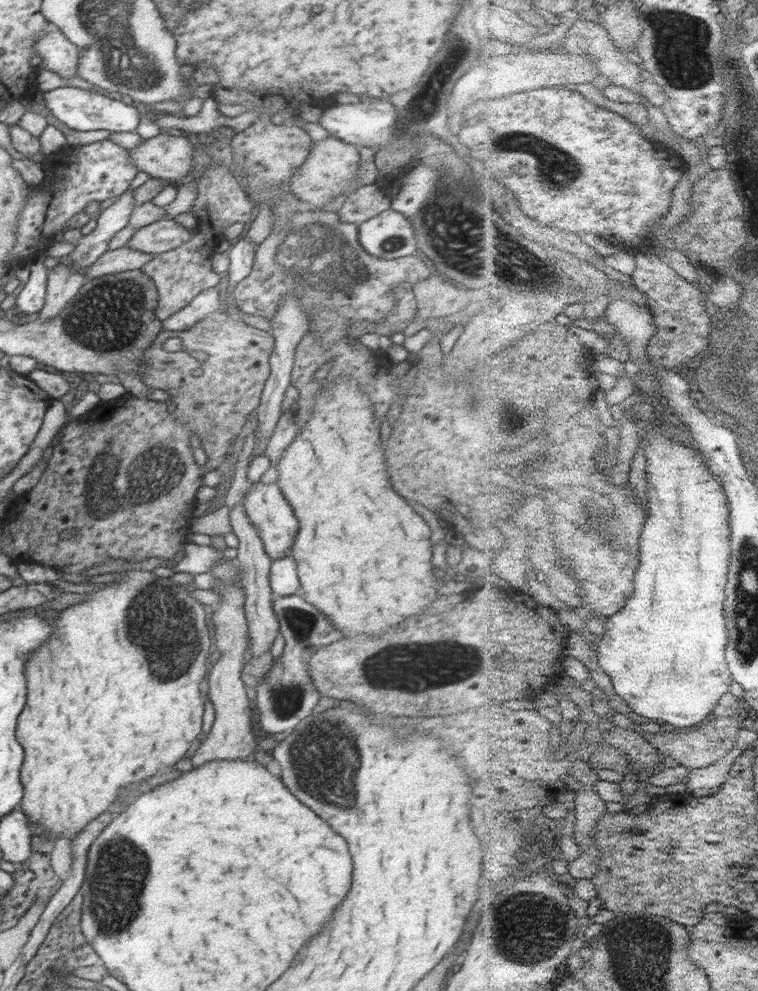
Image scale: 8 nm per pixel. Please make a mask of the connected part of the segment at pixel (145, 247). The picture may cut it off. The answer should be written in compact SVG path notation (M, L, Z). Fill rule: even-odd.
M180 214L156 220L148 226L136 229L128 240L128 248L158 257L160 253L170 254L192 238L198 230L197 217Z

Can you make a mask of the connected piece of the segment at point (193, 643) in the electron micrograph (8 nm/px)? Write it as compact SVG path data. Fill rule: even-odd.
M133 569L119 573L125 573L126 577L111 583L100 583L104 585L96 592L81 595L82 602L79 604L74 604L63 611L53 612L51 614L55 628L53 638L45 640L29 655L30 662L26 668L28 702L26 702L26 708L22 710L22 714L18 718L18 726L16 726L16 740L22 744L24 754L26 754L21 780L24 796L20 805L29 822L39 824L47 838L74 839L83 831L82 828L86 828L86 824L90 824L94 818L98 818L102 812L106 812L110 808L110 800L114 802L120 796L122 788L174 769L174 764L184 758L188 748L202 732L202 714L206 700L200 693L200 683L206 674L208 665L206 659L211 653L213 641L210 637L208 638L208 634L206 634L206 640L202 634L198 634L194 627L193 613L186 608L181 600L170 594L170 584L157 579L152 574L153 571Z

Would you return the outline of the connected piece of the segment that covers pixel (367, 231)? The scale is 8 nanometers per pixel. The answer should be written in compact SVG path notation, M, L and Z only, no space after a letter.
M389 208L358 228L362 248L373 257L392 260L418 254L414 228L397 210Z

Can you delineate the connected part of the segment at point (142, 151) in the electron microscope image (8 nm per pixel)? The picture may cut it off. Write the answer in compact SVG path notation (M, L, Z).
M159 134L143 140L128 152L140 171L154 179L162 178L178 185L193 170L194 146L192 139Z

